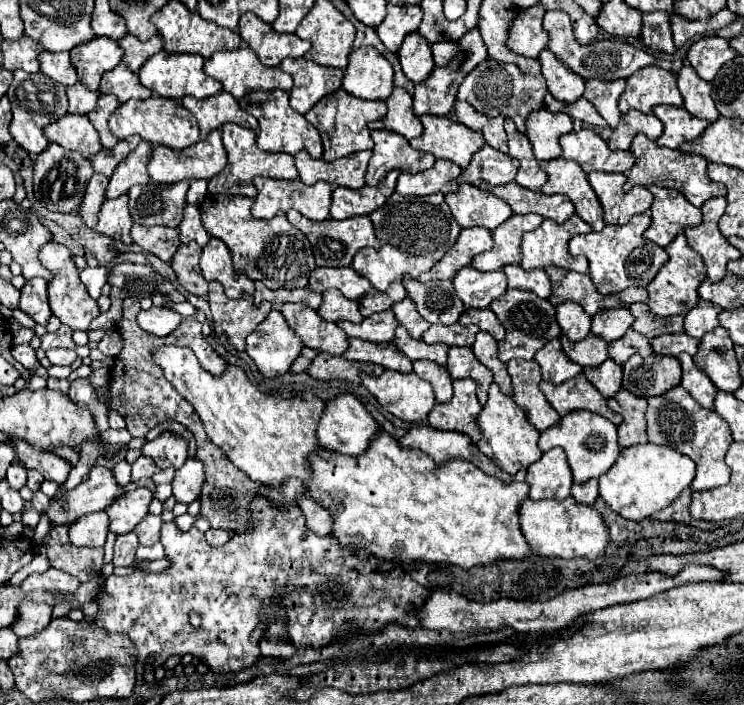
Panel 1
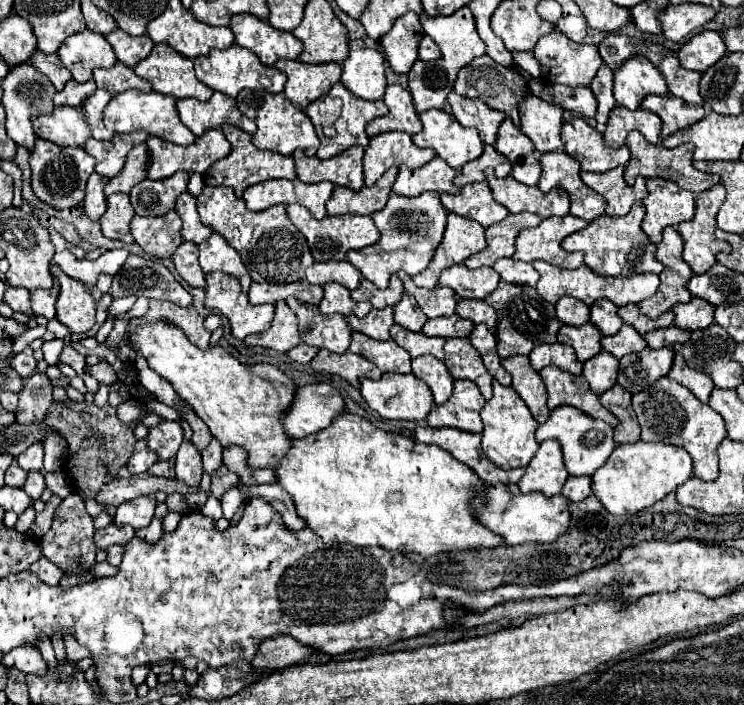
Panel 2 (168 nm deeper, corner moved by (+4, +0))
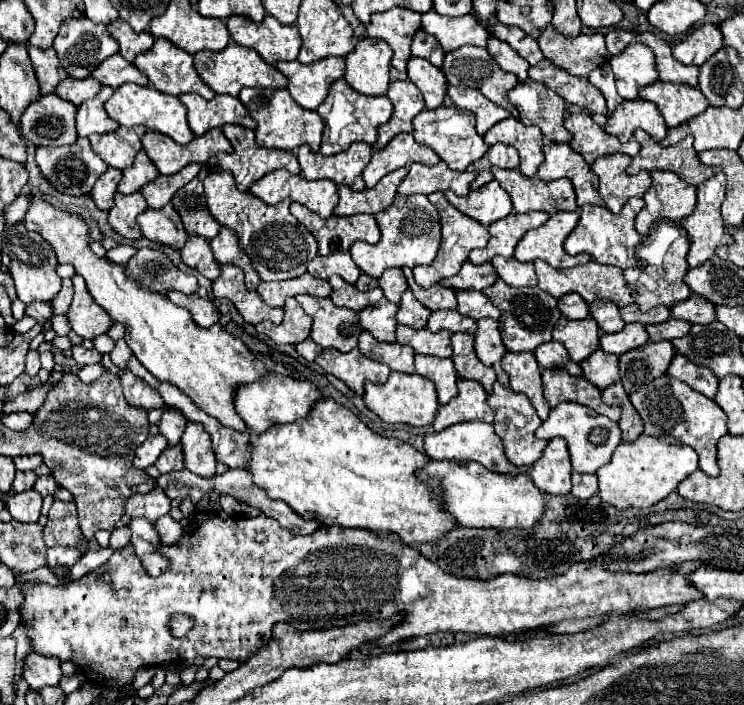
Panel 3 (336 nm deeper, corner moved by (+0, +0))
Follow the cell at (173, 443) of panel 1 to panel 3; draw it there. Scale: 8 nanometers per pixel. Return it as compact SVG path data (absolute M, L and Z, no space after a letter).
M167 407L161 421L159 421L159 433L163 437L167 437L169 445L177 445L183 431L185 431L185 425L187 425L187 419L179 411Z

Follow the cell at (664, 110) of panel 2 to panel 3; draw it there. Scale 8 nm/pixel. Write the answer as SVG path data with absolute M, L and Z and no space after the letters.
M655 81L649 87L639 89L639 97L657 105L667 127L677 127L679 123L701 115L701 111L709 107L705 95L701 95L697 87L685 83Z

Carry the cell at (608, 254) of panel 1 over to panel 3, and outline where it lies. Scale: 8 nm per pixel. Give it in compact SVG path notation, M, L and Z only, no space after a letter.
M631 197L619 213L611 213L607 207L587 203L585 207L579 209L579 223L563 243L565 251L569 255L589 253L595 261L607 263L607 265L617 265L621 269L635 267L635 263L637 263L635 247L637 247L637 243L641 243L641 237L635 231L635 217L643 209L643 205L645 203L641 197Z

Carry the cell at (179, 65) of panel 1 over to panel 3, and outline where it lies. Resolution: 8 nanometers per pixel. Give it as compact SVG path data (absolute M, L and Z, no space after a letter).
M157 39L153 43L153 47L141 55L137 55L137 59L133 61L135 67L145 73L149 77L149 83L153 83L153 87L161 93L169 93L169 95L181 95L181 93L197 93L203 99L213 99L215 93L199 79L195 67L193 67L193 59L189 53L181 51L177 45L173 45L169 39Z

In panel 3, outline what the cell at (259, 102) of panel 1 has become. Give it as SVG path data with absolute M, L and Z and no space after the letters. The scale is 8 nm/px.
M245 87L239 93L241 103L247 107L249 115L257 121L257 145L269 149L297 149L299 145L309 145L311 151L319 151L323 137L323 119L317 111L299 107L287 89L263 89L263 87Z

